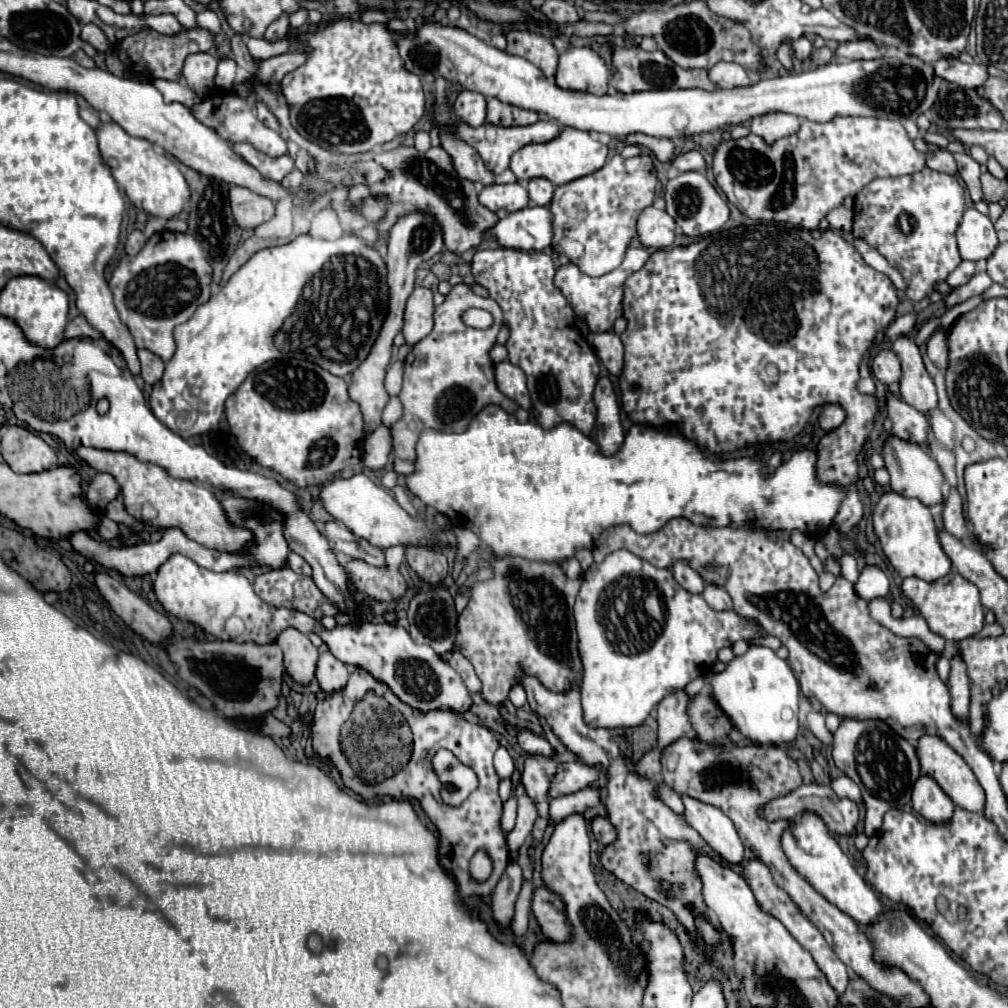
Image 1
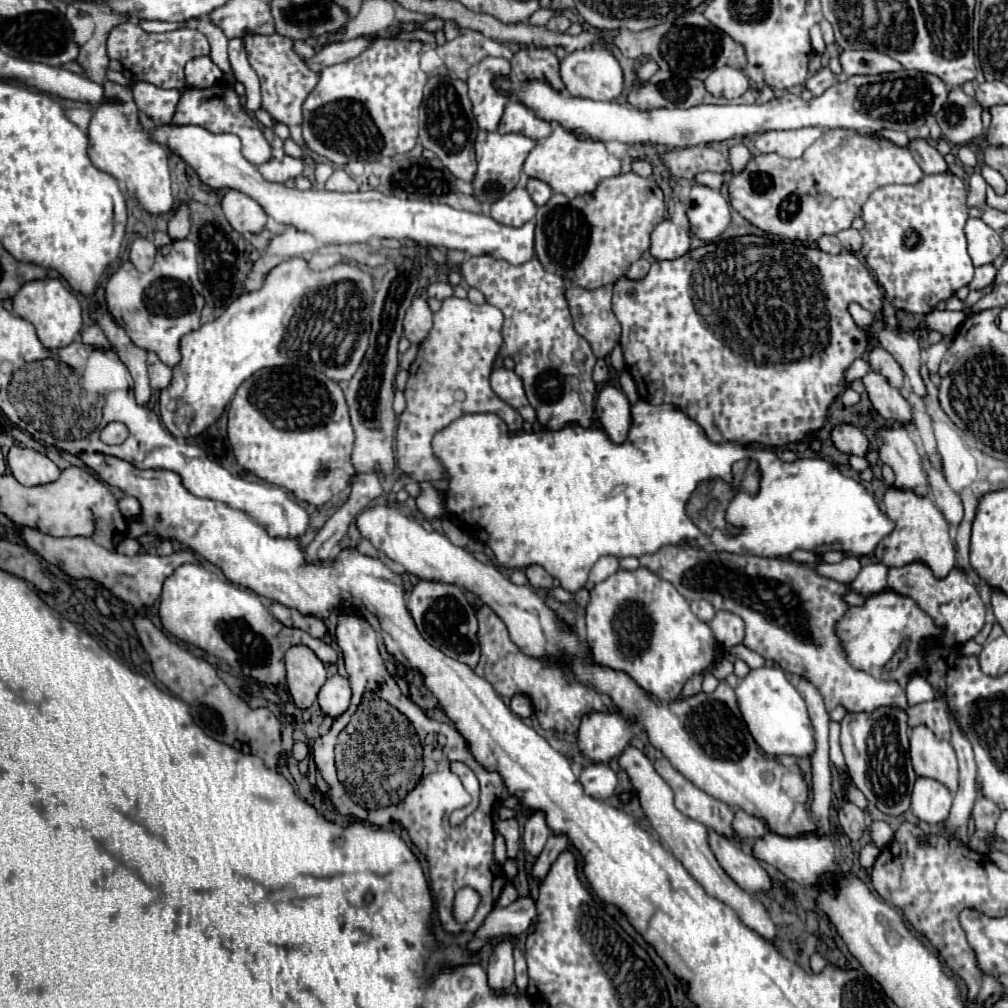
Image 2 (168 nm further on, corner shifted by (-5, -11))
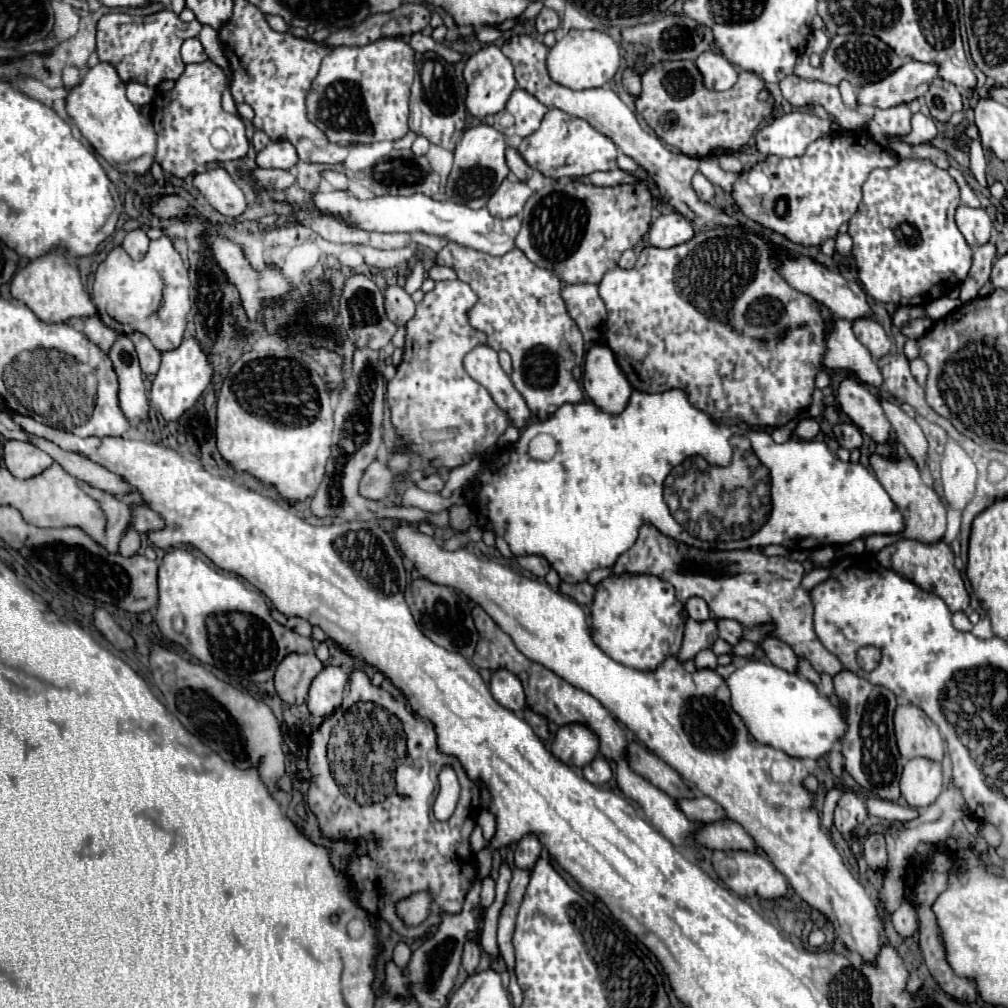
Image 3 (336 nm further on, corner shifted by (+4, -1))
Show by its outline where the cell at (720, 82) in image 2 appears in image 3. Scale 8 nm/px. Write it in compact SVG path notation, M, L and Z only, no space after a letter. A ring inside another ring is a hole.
M716 52L700 54L700 58L696 60L696 66L708 90L728 90L736 84L738 70L722 54L716 54Z

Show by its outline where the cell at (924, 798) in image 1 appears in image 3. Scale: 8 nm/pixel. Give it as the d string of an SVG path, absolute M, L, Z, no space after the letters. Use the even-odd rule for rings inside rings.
M928 758L908 760L900 778L900 792L908 806L926 808L942 792L942 766Z

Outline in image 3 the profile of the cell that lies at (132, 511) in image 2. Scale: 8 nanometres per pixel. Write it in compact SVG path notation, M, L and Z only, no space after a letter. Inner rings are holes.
M130 504L130 510L132 510L130 526L138 532L152 532L164 526L162 518L158 518L158 514L154 514L154 510L150 510L146 504Z

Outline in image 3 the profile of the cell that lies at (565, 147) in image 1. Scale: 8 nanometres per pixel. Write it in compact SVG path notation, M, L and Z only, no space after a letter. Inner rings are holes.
M558 108L546 112L546 116L542 118L542 126L520 142L518 152L530 168L542 172L550 180L582 178L594 172L608 172L618 168L618 148L604 134L594 130L586 120L574 118Z

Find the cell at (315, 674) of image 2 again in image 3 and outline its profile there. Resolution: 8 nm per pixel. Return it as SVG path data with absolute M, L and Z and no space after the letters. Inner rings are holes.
M288 654L276 668L276 692L286 704L304 704L310 682L322 670L322 662L314 654Z

